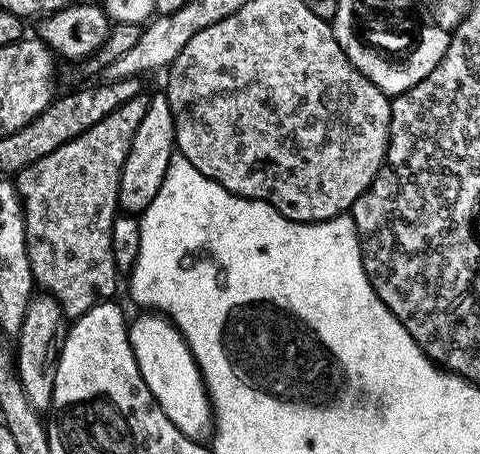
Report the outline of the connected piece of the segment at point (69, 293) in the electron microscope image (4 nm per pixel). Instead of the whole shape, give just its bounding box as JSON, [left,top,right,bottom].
[16,96,148,318]

